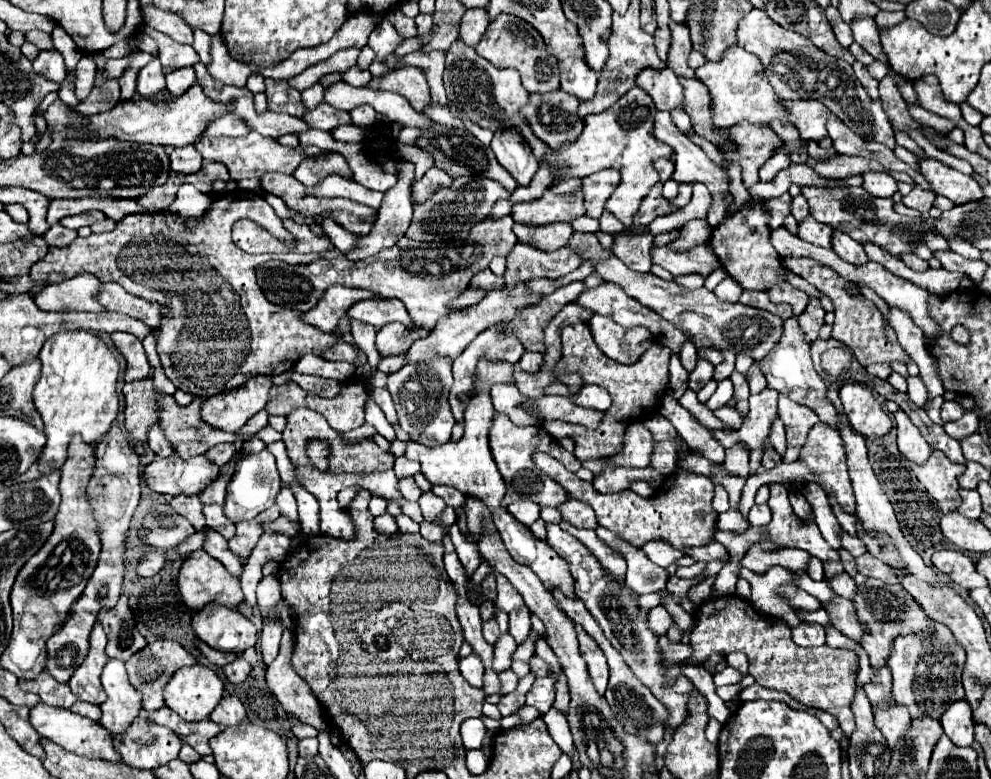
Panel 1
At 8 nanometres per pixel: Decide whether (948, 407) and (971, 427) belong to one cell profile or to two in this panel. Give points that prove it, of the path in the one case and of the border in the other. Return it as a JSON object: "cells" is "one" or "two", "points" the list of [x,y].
{"cells":"two","points":[[944,423],[960,420],[966,413]]}

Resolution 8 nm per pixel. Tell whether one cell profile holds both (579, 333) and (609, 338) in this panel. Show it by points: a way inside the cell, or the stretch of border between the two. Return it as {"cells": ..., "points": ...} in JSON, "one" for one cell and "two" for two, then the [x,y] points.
{"cells":"two","points":[[588,323],[591,334],[601,352],[621,364],[629,365],[638,362],[645,355],[645,352],[652,348],[655,342]]}

